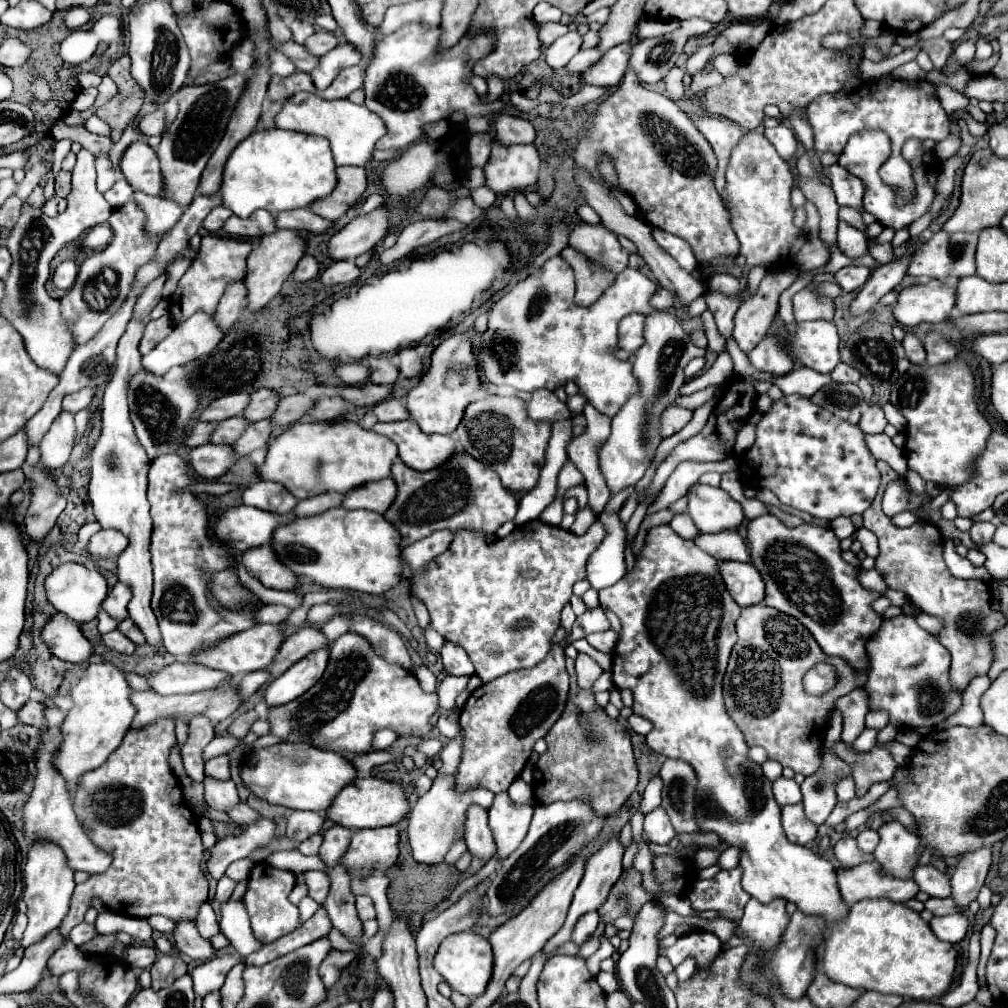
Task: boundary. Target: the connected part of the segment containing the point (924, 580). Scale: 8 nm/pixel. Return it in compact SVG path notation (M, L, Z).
M881 460L877 462L877 468L881 472L879 490L871 508L863 512L863 526L871 530L879 540L881 554L875 560L875 570L893 590L903 592L907 600L921 612L943 620L943 628L935 638L953 656L949 678L951 686L955 686L955 690L961 694L975 676L983 676L989 672L993 662L991 634L995 630L1001 630L1007 624L1007 618L1003 618L1001 610L991 608L991 588L985 582L961 580L949 572L943 560L943 536L935 524L927 520L917 520L909 528L895 528L891 524L891 520L881 510L881 496L883 488L891 480L899 480L899 474L895 474Z

